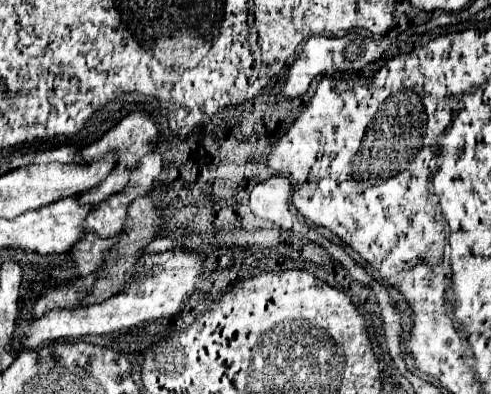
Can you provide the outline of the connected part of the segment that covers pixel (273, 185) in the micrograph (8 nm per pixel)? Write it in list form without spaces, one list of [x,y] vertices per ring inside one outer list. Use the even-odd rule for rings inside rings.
[[[275,175],[255,185],[251,189],[249,207],[257,217],[273,225],[279,225],[281,229],[291,229],[321,247],[331,243],[323,235],[319,235],[315,229],[309,229],[301,219],[297,219],[291,213],[291,183],[281,175]]]

